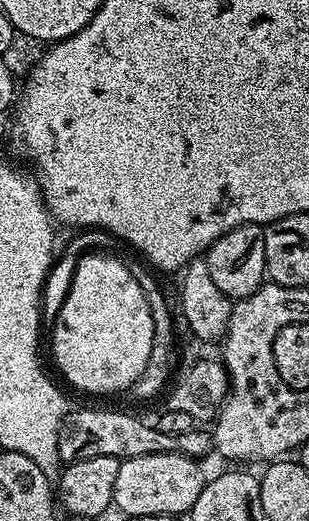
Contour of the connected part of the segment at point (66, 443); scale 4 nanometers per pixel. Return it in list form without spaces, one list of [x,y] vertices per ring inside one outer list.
[[[75,410],[64,417],[63,427],[59,430],[59,461],[66,464],[85,460],[93,456],[113,456],[117,459],[136,458],[150,454],[170,454],[178,451],[187,458],[203,460],[213,450],[213,438],[202,428],[180,434],[161,432],[158,425],[142,422],[123,410]]]

